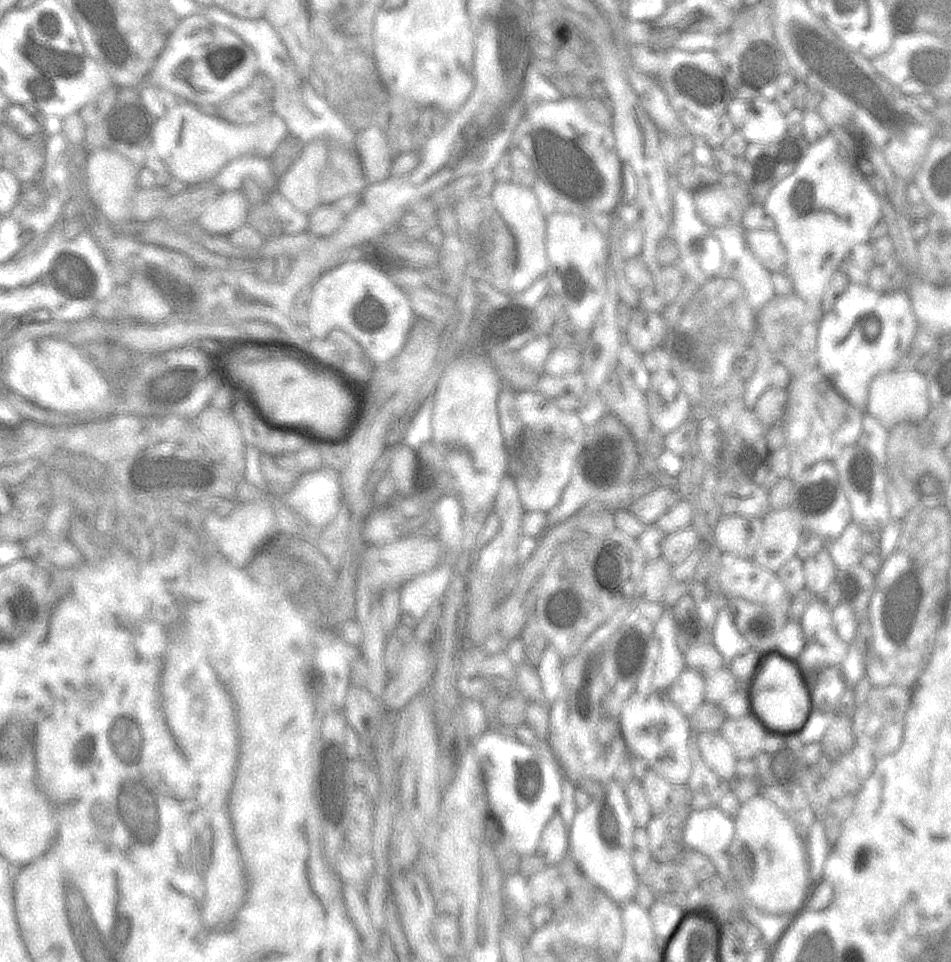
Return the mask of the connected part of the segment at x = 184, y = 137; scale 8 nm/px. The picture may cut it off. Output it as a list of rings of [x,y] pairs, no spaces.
[[[178,103],[157,119],[152,144],[173,177],[187,184],[206,184],[236,158],[244,155],[270,158],[288,135],[286,123],[275,113],[252,124],[237,125]]]

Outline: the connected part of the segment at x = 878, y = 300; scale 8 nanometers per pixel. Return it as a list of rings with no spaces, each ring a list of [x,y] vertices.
[[[850,284],[821,320],[818,369],[845,400],[865,414],[871,381],[878,374],[895,370],[917,331],[918,323],[905,291],[878,294],[865,285]]]

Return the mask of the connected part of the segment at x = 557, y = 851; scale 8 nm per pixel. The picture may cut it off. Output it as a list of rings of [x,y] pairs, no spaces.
[[[558,812],[543,828],[536,854],[543,858],[547,866],[558,866],[569,856],[569,830]]]

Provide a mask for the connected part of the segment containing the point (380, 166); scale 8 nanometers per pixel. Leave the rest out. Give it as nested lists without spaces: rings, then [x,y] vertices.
[[[369,127],[358,132],[355,150],[368,184],[380,183],[391,176],[392,152],[382,130]]]

